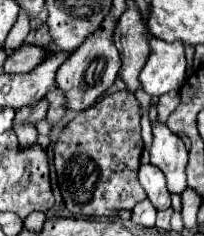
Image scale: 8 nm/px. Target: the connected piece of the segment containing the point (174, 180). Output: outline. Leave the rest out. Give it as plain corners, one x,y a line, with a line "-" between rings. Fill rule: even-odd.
152,122
152,134
154,142
150,148
150,162
158,166
166,174
166,184
170,192
184,192
186,178
184,178
184,166
188,162
188,150
180,136
176,136
172,130
168,130
162,122

